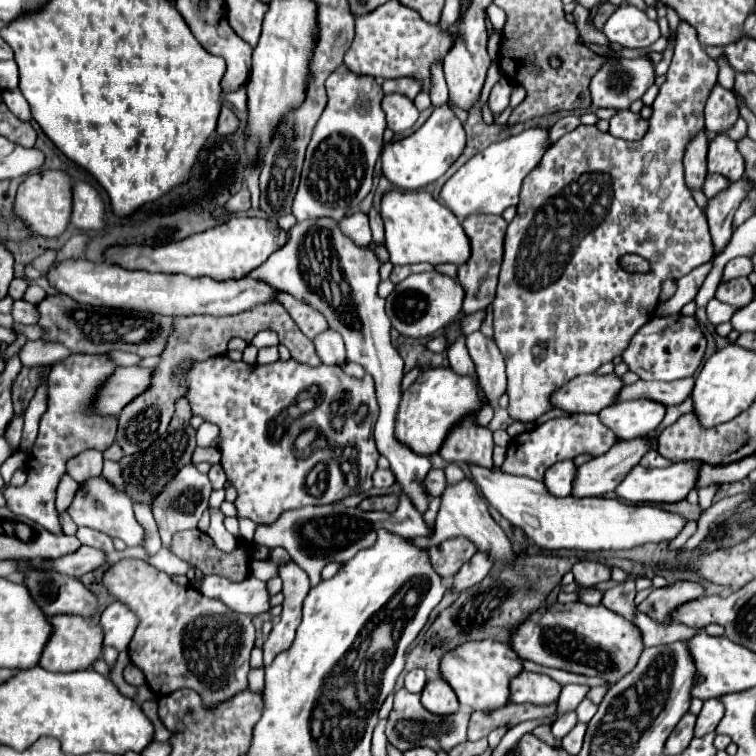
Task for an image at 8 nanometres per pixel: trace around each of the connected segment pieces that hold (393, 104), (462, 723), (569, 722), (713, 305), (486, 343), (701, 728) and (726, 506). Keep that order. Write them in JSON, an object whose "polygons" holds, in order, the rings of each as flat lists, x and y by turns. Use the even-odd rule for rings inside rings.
{"polygons":[[[400,93,384,95,382,109,386,115,386,123,394,133,402,133,402,131,410,129,418,119,418,109,416,109,414,101,410,101,408,97,404,97]],[[400,689,394,695,394,709,386,723,386,739,398,751,408,751,410,747,430,747,434,751,440,751,440,749,450,751,458,743,466,741,468,719,470,719,470,711,468,713,458,711,454,715,434,715,422,707,420,695]],[[574,711,564,713,552,726,552,734,556,739,561,740,566,736,566,733,576,725,576,721,578,721,578,719,576,719,576,713,574,713]],[[710,299,706,311,708,311,708,319,710,319,714,325,718,325,718,323,730,321,732,315,738,311,738,307,732,307,732,305,728,305,728,303,720,303,718,299]],[[474,331,466,337,466,347,476,365,482,391,488,395,490,403,496,403,498,397,506,391,506,371,504,359,494,339,488,339,480,331]],[[706,699,706,701,704,701,704,707,702,707,700,715,698,715,694,735,696,735,696,737,702,737,702,735,714,731,716,725,720,723,722,715,724,715,724,705,722,705,718,699]],[[740,494,724,498,705,510,698,520,697,531,689,538,681,548,682,552,694,550,709,533,710,525,713,522,726,520,740,506]]]}

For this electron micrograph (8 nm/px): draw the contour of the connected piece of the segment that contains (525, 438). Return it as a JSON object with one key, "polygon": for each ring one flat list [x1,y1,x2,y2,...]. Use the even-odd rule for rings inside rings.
{"polygon":[[564,415,514,437,508,445,508,453,500,469,510,469,510,475,524,475,542,481,544,471,554,463,572,459,580,453,590,453,594,457,604,455,614,445,614,441,616,435,612,435,612,431,600,423,598,415]]}

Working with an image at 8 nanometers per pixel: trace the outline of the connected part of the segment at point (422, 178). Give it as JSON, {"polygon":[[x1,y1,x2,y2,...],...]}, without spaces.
{"polygon":[[440,105,432,111,430,119,418,131,414,131,412,135,400,141,382,145,382,153,380,153,382,175,400,189,412,189,412,191,422,189,446,173,446,169,464,151,464,145,466,145,466,135,462,123,450,111,448,105]]}

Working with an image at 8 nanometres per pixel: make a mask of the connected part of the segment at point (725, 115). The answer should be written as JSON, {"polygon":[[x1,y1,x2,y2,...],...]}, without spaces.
{"polygon":[[716,85,706,101,704,119,706,119,704,123,706,131,712,131,712,133,728,131,738,119,738,107,736,107,734,95,728,89]]}

